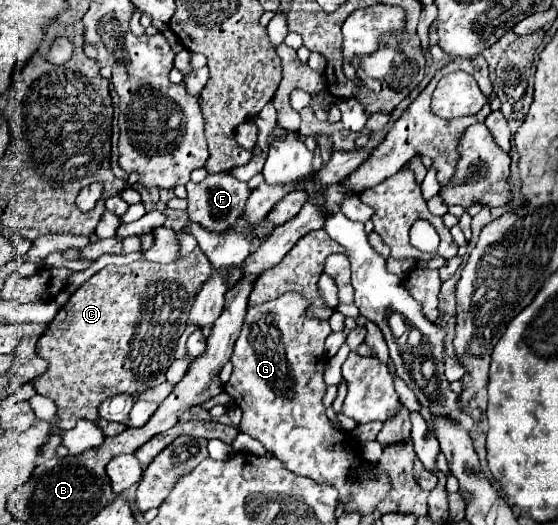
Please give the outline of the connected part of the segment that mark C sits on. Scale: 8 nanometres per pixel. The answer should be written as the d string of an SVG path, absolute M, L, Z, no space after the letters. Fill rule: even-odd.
M196 248L188 256L180 256L170 264L140 260L126 268L106 266L70 296L70 300L60 308L48 330L38 340L38 354L46 358L50 366L40 378L32 382L38 394L56 402L60 430L70 430L70 426L76 426L80 418L98 420L96 408L100 406L100 400L120 392L136 398L140 392L166 380L166 370L174 362L176 342L186 328L188 308L192 304L190 298L200 292L210 274L212 266L208 258Z

